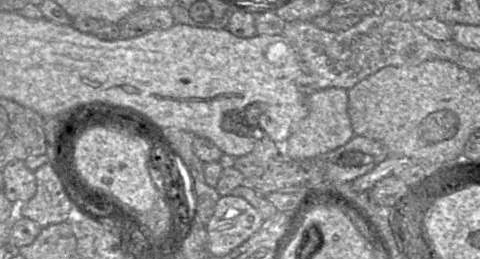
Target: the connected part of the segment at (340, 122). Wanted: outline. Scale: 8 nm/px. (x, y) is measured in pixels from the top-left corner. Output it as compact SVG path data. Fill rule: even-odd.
M326 88L307 95L309 113L296 124L286 142L281 144L281 155L294 161L311 160L346 144L354 136L347 102L348 90L343 88Z

